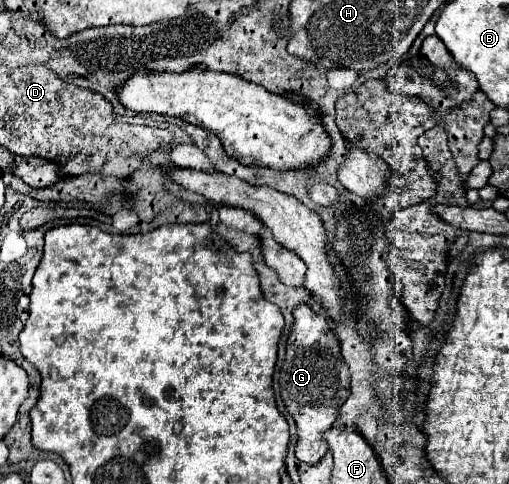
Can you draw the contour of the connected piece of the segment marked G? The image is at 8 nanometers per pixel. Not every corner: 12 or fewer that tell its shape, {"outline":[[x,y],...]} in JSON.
{"outline":[[293,311],[279,391],[317,465],[349,397],[349,369],[323,315]]}

